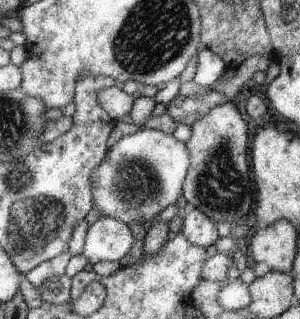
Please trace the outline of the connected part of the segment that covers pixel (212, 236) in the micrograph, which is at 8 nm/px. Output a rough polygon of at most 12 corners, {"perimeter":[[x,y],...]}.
{"perimeter":[[200,210],[182,218],[184,238],[198,248],[218,240],[214,222]]}

